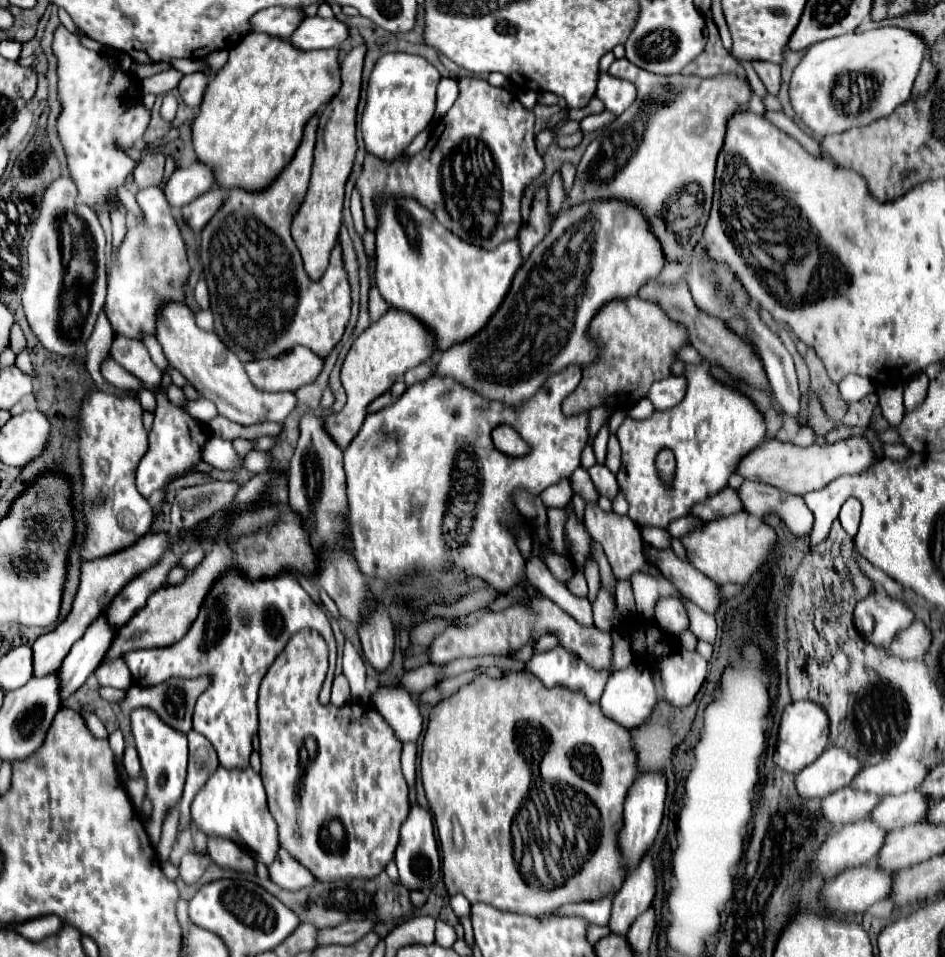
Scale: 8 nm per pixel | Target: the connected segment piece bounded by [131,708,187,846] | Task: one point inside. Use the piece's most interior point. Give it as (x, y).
(163, 751)

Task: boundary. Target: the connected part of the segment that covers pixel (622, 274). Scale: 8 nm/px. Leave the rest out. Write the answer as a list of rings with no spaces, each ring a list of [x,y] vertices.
[[[617,198],[565,206],[557,214],[549,234],[515,274],[513,286],[491,322],[471,340],[443,352],[435,370],[441,376],[455,378],[485,398],[505,402],[507,406],[521,406],[539,390],[549,374],[561,372],[575,362],[593,362],[597,352],[587,336],[591,318],[609,300],[637,296],[637,290],[645,282],[659,276],[665,262],[663,246],[659,246],[659,238],[651,234],[651,226],[647,226],[639,206]]]

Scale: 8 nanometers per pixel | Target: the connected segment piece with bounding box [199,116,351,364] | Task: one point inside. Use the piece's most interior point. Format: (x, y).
(264, 304)

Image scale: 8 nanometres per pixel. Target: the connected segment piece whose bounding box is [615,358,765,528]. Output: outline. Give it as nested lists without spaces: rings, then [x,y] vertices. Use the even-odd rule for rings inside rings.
[[[703,358],[703,366],[687,364],[683,376],[687,380],[687,392],[685,392],[685,398],[681,404],[677,404],[675,408],[671,408],[667,412],[653,412],[645,420],[633,420],[627,416],[615,434],[621,444],[621,452],[623,452],[617,482],[629,500],[629,518],[643,526],[665,528],[671,520],[687,516],[693,504],[703,502],[705,498],[709,498],[709,496],[717,494],[721,488],[725,488],[727,480],[735,472],[739,460],[743,456],[747,456],[751,450],[755,450],[755,446],[759,446],[759,442],[765,440],[763,414],[757,410],[757,406],[753,404],[753,400],[749,396],[715,380],[711,376],[711,362],[707,362]],[[663,448],[671,450],[675,454],[675,462],[677,462],[675,480],[671,486],[665,486],[660,479],[657,466],[655,466],[655,458]]]

